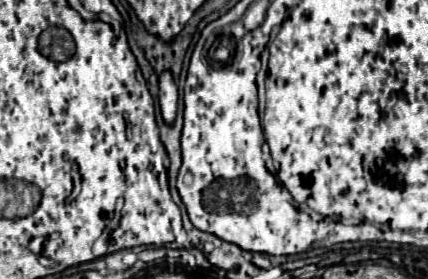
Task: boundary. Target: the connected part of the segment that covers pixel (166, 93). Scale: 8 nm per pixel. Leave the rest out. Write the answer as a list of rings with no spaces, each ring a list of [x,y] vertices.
[[[161,73],[159,75],[159,105],[161,105],[161,113],[167,125],[175,123],[177,117],[177,85],[171,77],[171,73]]]

